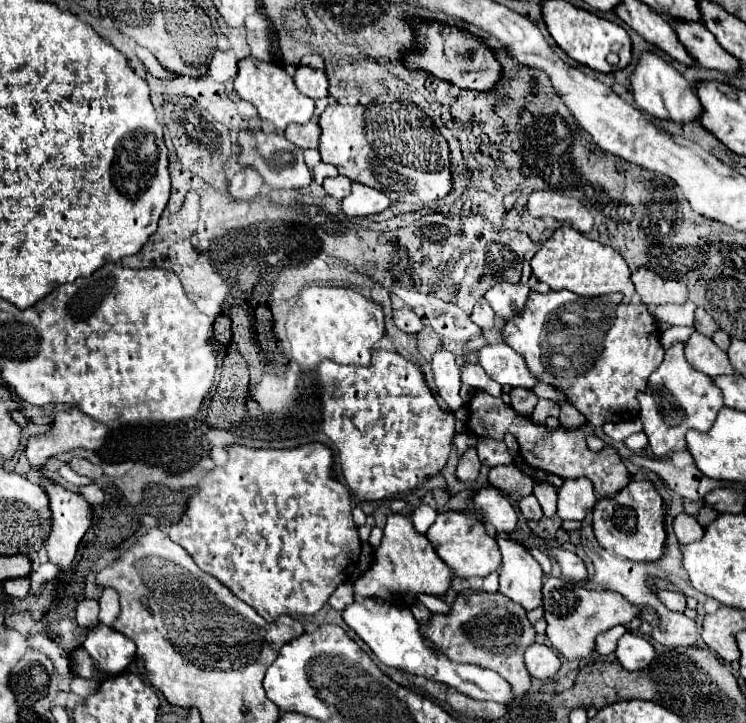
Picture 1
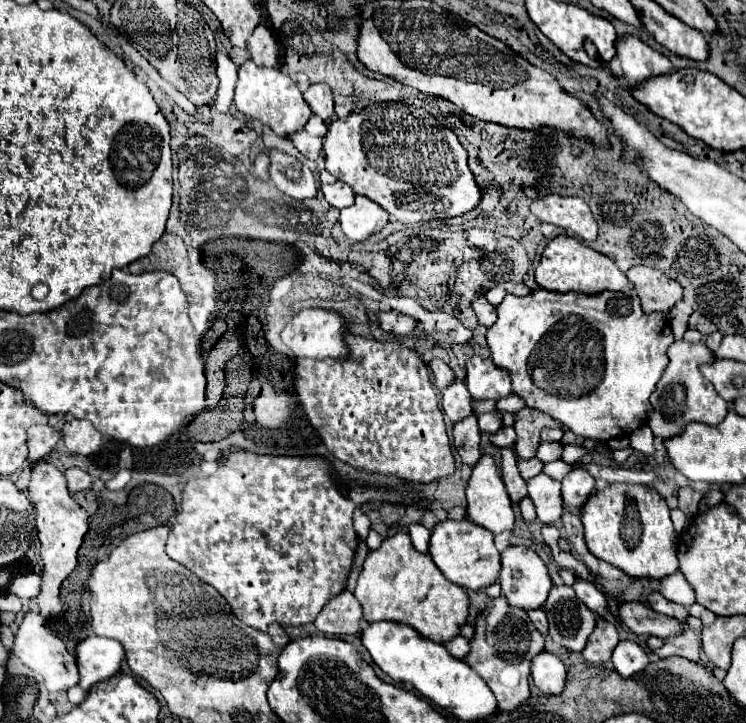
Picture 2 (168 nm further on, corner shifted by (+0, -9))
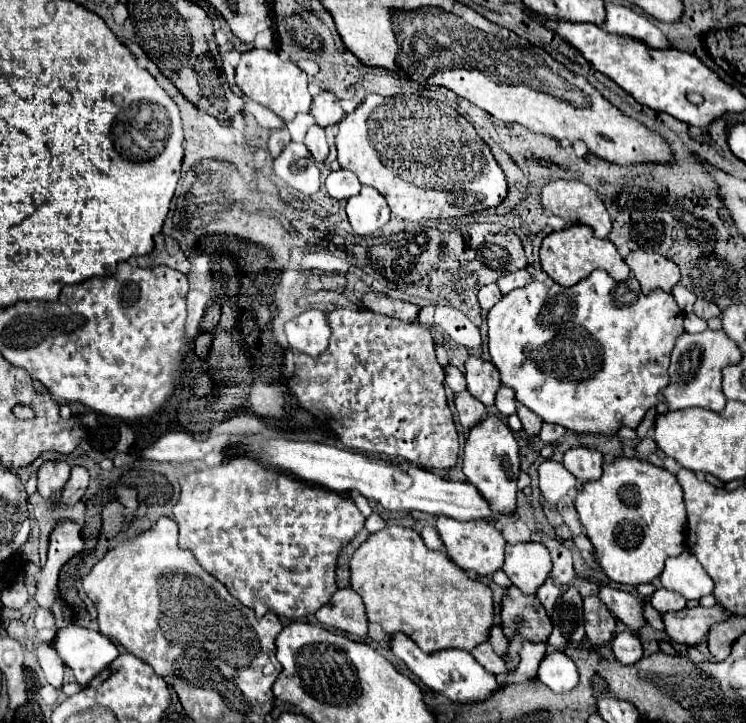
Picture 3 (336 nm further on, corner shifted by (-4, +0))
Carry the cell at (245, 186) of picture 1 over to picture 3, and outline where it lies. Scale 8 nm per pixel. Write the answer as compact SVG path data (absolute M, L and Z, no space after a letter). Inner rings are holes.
M279 128L279 130L273 130L271 136L269 136L269 142L267 142L267 150L271 154L271 158L277 158L283 150L283 146L289 144L289 132L285 128Z

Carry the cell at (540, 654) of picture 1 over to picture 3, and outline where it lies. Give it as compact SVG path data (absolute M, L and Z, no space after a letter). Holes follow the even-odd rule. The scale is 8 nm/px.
M549 652L539 664L539 676L543 684L547 684L553 692L569 692L579 682L579 672L573 664L573 660L561 652Z

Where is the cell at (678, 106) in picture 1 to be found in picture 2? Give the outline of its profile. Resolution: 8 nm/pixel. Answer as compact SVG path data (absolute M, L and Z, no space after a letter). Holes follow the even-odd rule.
M625 33L617 37L615 49L617 49L615 57L623 67L623 79L627 87L635 87L637 83L647 81L649 77L673 71L671 61L663 53L649 47L635 35Z

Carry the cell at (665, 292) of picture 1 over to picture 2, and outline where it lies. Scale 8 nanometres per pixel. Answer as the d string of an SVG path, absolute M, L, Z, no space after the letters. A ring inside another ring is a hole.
M635 265L627 271L627 279L633 283L645 313L669 313L671 307L683 297L683 287L657 269L649 269L647 273L647 267Z

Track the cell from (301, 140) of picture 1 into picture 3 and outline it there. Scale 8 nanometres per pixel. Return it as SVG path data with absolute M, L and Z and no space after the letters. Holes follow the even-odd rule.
M311 126L307 130L305 136L305 146L309 148L309 152L313 154L313 158L325 160L325 156L329 154L329 146L327 146L327 138L325 138L325 130L321 126Z

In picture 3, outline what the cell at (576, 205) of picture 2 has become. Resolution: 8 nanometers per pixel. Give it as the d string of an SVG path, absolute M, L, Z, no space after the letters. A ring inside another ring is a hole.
M555 180L543 186L541 204L545 210L563 218L569 226L587 224L595 236L605 238L611 230L611 218L595 190L577 180Z

